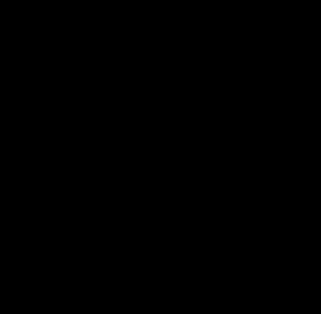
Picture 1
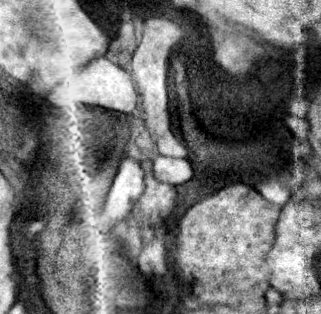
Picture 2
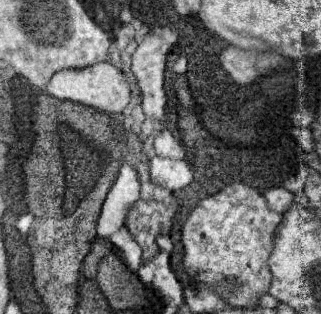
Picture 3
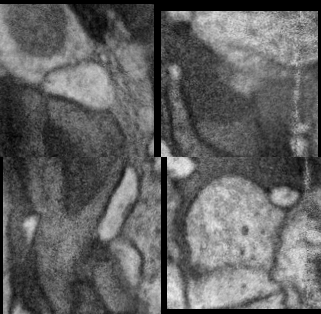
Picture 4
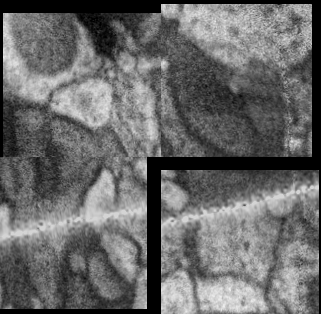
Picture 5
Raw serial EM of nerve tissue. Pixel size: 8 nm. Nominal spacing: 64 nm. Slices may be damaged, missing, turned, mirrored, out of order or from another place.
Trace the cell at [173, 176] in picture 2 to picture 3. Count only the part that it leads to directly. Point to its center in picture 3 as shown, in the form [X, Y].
[172, 174]

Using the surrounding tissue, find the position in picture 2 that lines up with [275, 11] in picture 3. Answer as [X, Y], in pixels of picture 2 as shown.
[274, 4]

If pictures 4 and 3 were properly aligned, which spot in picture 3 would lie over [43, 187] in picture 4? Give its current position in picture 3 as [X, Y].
[36, 186]

